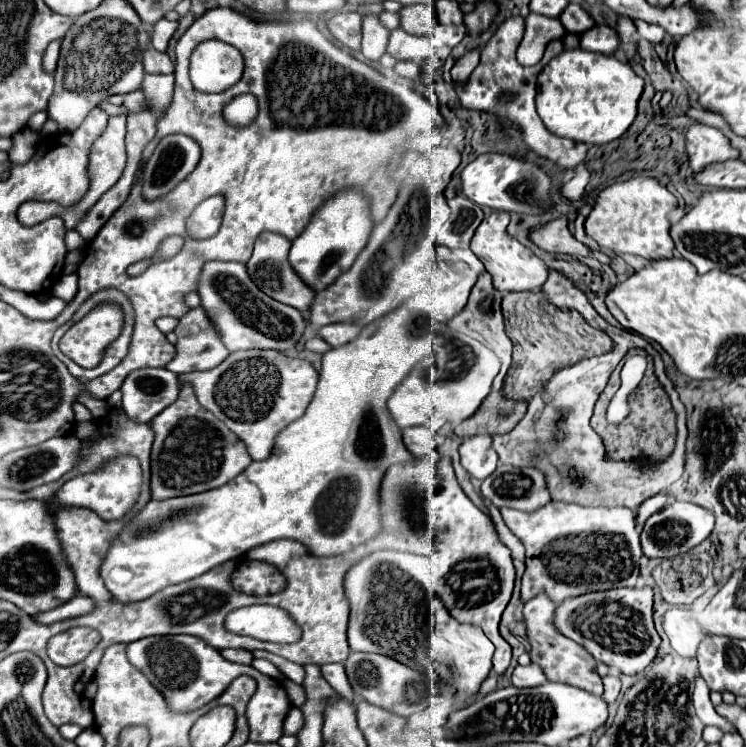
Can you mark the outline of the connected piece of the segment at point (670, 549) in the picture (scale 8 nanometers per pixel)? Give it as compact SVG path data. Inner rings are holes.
M685 501L669 503L645 521L645 527L641 531L643 553L651 559L673 559L673 557L685 555L687 551L703 543L711 535L713 527L715 527L713 511L699 507L695 503L685 503Z

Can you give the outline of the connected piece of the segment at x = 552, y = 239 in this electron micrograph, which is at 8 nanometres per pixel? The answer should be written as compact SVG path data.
M559 217L547 225L541 225L531 231L531 239L537 243L537 247L551 251L551 253L563 253L563 255L581 255L591 257L591 249L577 241L571 231L567 229L567 219Z

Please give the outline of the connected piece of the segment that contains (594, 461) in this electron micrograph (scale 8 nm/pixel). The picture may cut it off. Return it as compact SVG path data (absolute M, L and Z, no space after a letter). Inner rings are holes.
M549 271L549 279L545 281L543 289L545 289L545 295L549 297L551 303L555 303L561 309L563 307L577 309L589 321L589 325L605 331L613 341L617 341L617 349L609 351L607 355L599 355L599 357L593 357L593 359L583 359L581 363L577 363L573 367L567 367L561 373L557 373L553 377L553 381L547 385L547 389L531 399L531 401L553 403L553 409L537 413L531 407L531 401L529 401L527 415L521 419L521 423L513 431L509 431L505 435L493 435L493 449L497 451L499 461L505 463L505 465L513 465L513 467L535 465L541 471L545 471L553 501L569 501L569 503L577 503L577 505L595 505L595 507L597 505L605 505L605 507L623 505L623 507L637 509L645 499L667 491L677 479L681 479L681 475L685 471L685 463L687 463L687 455L685 455L685 441L687 441L685 407L679 401L679 395L677 395L673 383L669 381L669 377L663 371L661 355L641 335L625 331L621 327L609 325L593 309L593 305L585 297L585 293L581 289L577 289L559 271ZM629 349L643 349L653 357L655 375L659 377L663 389L671 397L673 409L677 413L677 445L675 445L673 455L665 463L641 465L641 463L609 461L605 457L601 437L589 425L589 419L593 415L593 405L595 405L599 393L605 389L605 385L609 381L609 375L615 371L615 367L619 365L619 361L625 357L625 353Z

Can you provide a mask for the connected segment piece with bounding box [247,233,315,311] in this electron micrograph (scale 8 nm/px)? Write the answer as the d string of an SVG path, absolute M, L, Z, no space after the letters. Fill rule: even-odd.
M261 233L257 243L255 243L255 251L253 251L251 259L247 261L247 269L249 269L249 275L251 275L253 283L263 293L267 293L271 299L275 299L279 303L285 303L285 305L291 305L291 307L295 307L299 311L307 311L313 305L315 291L311 287L307 287L299 279L299 275L293 271L293 267L289 265L289 259L287 259L289 249L291 249L291 241L285 239L283 235Z

